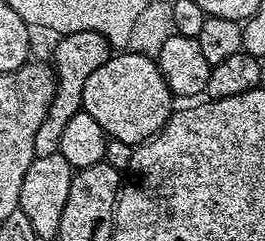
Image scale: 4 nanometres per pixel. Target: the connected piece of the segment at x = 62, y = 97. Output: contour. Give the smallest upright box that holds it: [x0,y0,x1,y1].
[34,32,111,156]

